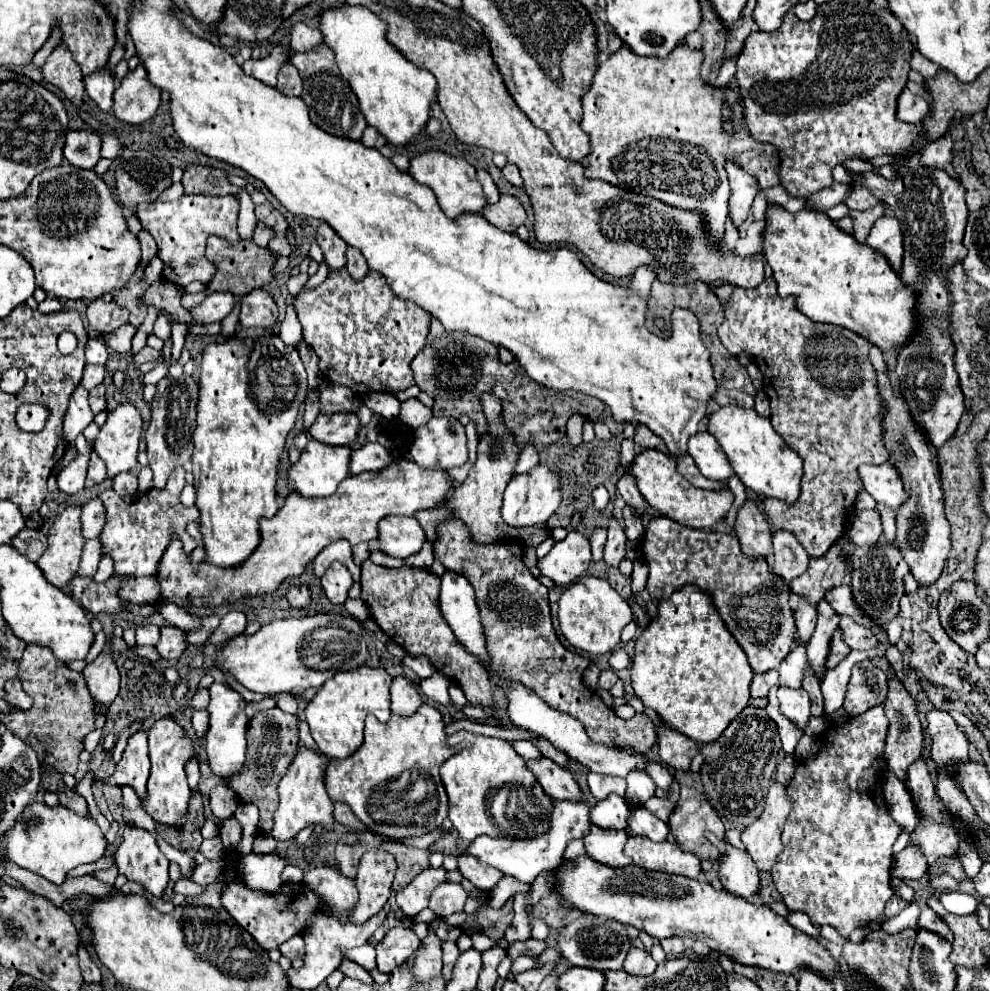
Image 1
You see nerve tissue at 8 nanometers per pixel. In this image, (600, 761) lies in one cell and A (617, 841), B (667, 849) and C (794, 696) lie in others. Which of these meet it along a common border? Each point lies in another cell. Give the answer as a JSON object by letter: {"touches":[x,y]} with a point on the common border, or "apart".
{"A":"apart","B":"apart","C":"apart"}

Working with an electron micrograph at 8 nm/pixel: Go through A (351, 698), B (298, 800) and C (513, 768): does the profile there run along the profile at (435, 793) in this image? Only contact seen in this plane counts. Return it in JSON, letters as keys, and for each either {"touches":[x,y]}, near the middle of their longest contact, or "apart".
{"A":{"touches":[363,733]},"B":{"touches":[324,783]},"C":{"touches":[443,782]}}

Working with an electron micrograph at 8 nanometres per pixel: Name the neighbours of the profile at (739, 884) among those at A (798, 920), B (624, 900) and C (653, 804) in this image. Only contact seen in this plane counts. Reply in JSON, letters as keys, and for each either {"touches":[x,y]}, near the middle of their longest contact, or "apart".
{"A":"apart","B":{"touches":[734,893]},"C":"apart"}

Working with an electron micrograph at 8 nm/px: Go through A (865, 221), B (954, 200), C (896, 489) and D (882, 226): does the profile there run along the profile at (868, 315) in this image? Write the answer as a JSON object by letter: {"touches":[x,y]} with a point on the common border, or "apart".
{"A":{"touches":[857,240]},"B":{"touches":[914,290]},"C":"apart","D":{"touches":[883,255]}}

